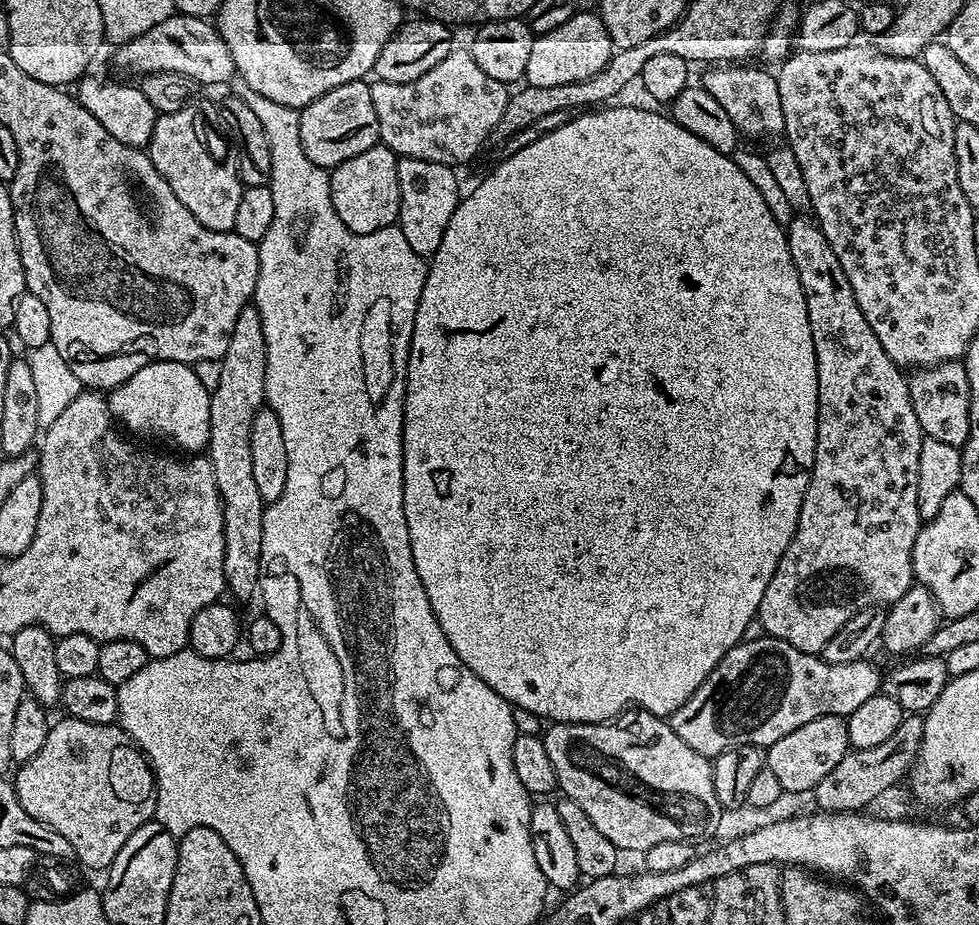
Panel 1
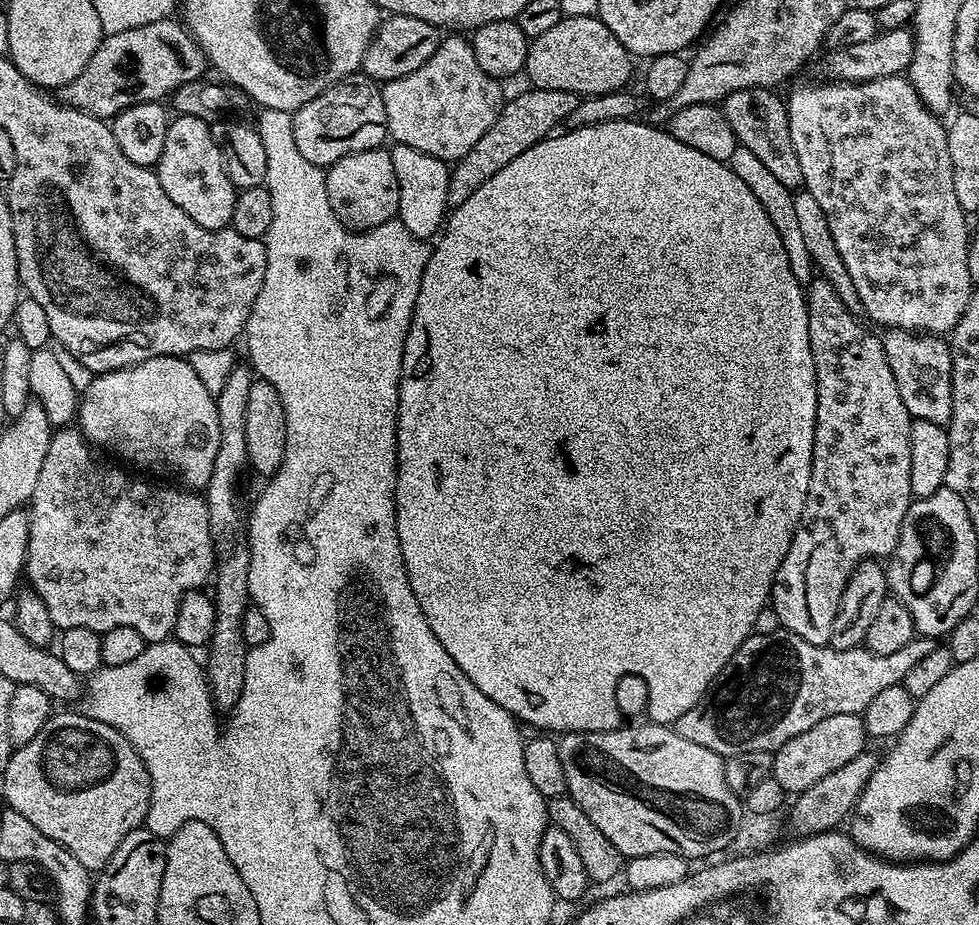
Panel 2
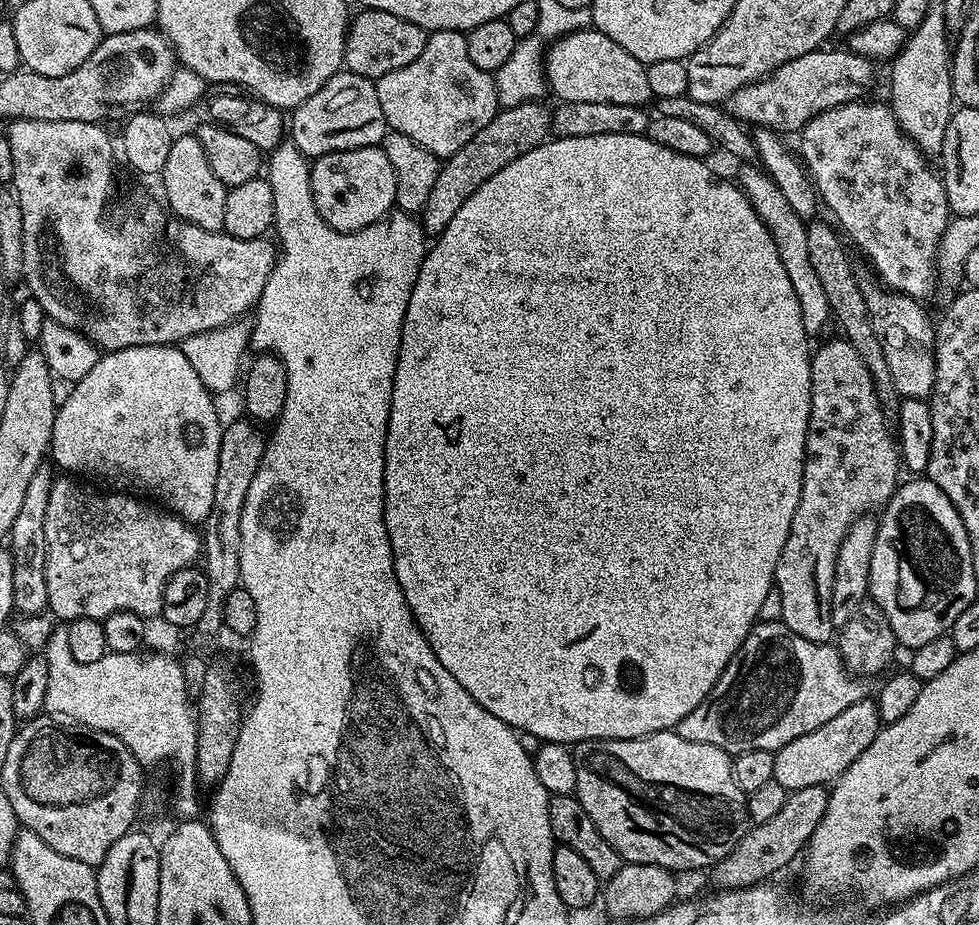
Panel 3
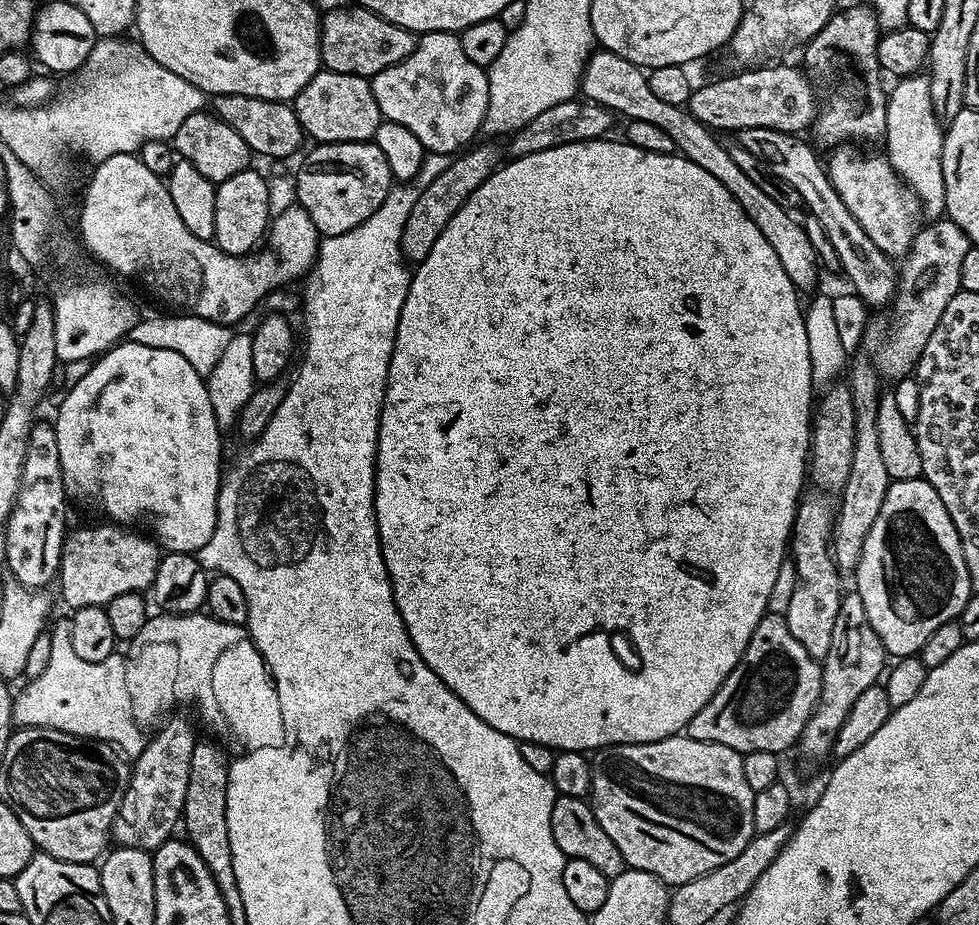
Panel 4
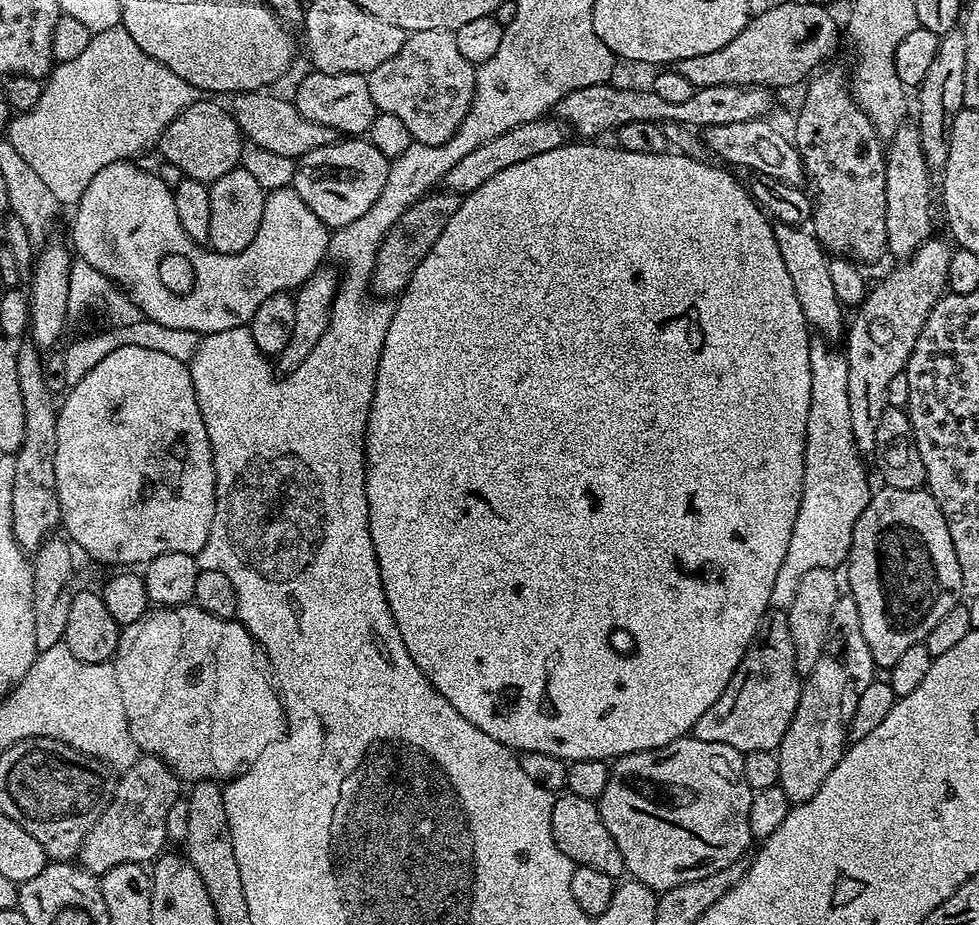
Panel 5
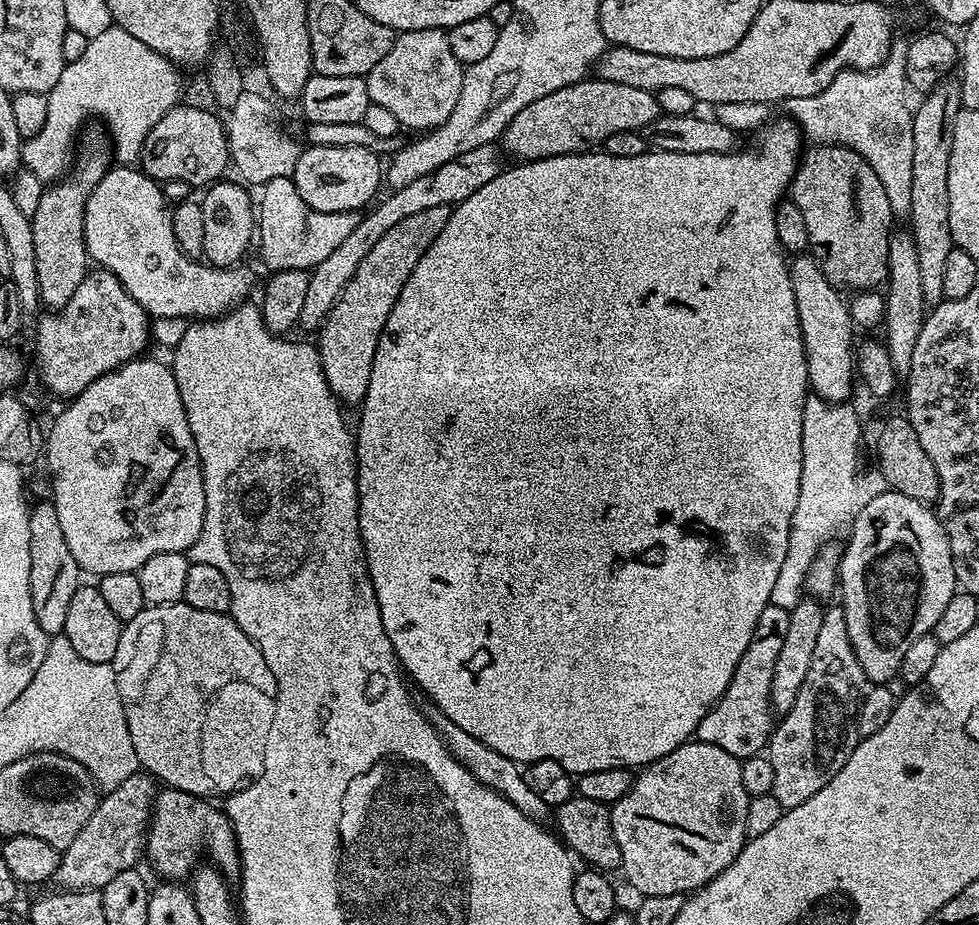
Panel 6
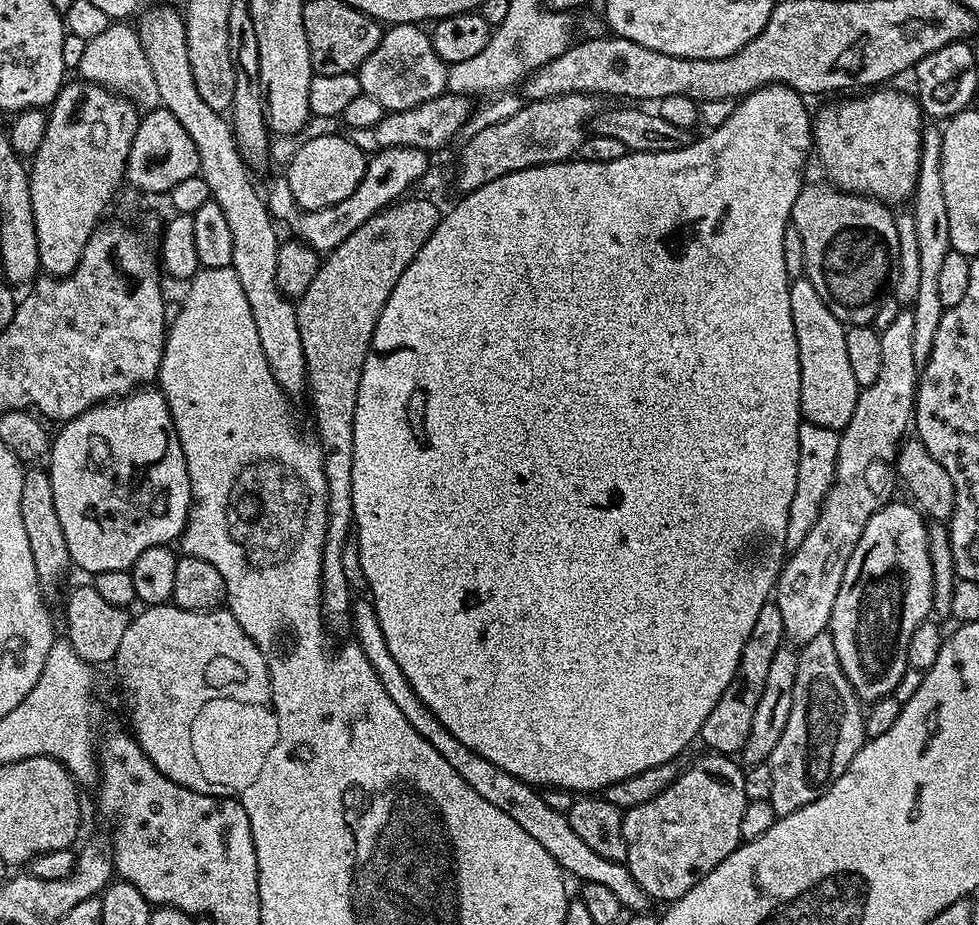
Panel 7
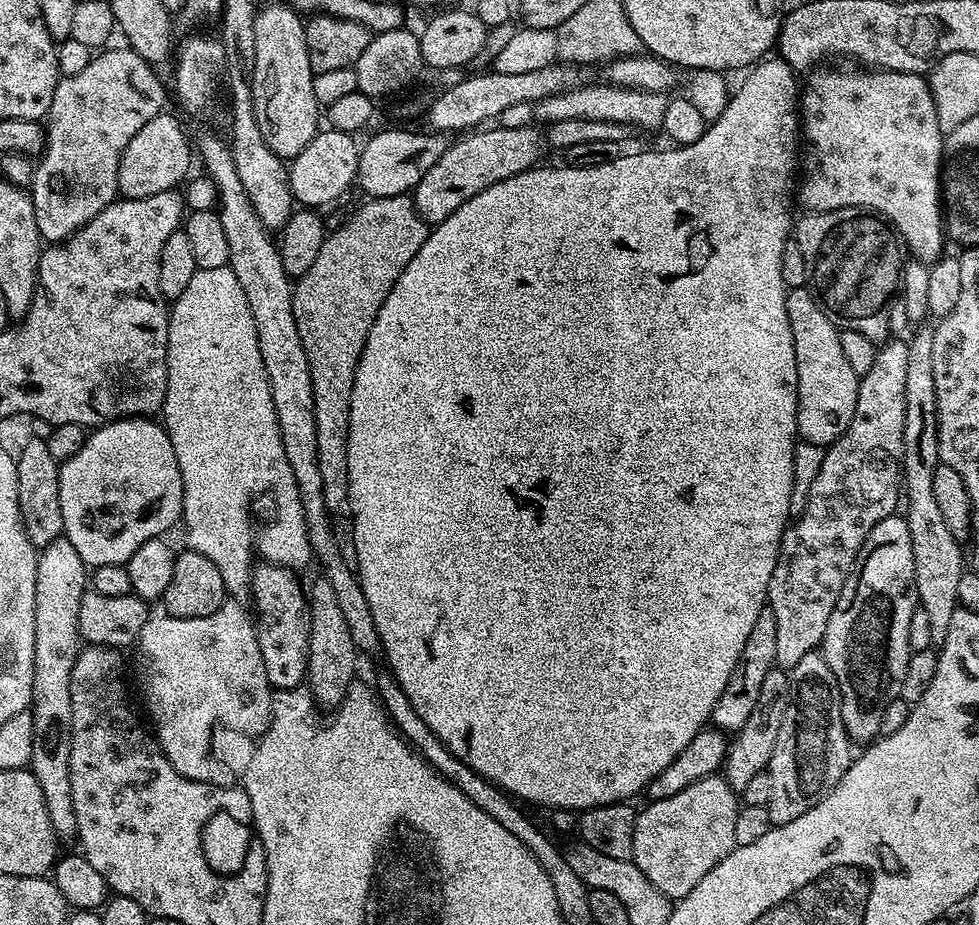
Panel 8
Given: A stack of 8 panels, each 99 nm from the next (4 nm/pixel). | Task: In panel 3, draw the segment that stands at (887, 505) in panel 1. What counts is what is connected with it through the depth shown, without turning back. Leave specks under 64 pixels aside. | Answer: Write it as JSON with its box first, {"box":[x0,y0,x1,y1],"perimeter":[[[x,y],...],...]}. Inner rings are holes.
{"box":[774,338,902,644],"perimeter":[[[843,338],[828,340],[817,352],[815,349],[811,353],[811,358],[812,397],[804,451],[802,494],[798,498],[798,510],[794,510],[794,522],[790,522],[786,546],[782,546],[782,558],[778,558],[774,588],[781,592],[781,621],[784,625],[810,642],[827,644],[834,636],[830,602],[838,548],[858,516],[883,509],[888,499],[896,493],[902,461],[900,445],[890,427],[889,413],[880,405],[876,383],[872,381],[866,362],[862,362],[852,343]]]}

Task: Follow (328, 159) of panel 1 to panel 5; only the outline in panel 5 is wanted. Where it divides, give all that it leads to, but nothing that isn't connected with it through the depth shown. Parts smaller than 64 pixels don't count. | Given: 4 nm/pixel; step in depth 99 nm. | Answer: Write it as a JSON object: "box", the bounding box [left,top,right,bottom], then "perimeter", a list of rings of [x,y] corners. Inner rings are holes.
{"box":[294,71,378,138],"perimeter":[[[309,71],[309,76],[300,80],[296,88],[294,103],[302,118],[310,118],[310,122],[318,122],[322,126],[330,126],[337,134],[348,138],[356,138],[367,133],[370,122],[374,122],[378,111],[374,98],[370,98],[370,86],[364,74],[322,74]]]}

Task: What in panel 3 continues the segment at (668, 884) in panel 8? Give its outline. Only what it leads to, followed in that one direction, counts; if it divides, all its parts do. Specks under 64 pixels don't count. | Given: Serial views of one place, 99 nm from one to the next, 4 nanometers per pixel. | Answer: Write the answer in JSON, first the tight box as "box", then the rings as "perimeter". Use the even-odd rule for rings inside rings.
{"box":[572,730,750,874],"perimeter":[[[669,730],[655,732],[633,740],[584,740],[572,748],[572,757],[574,758],[574,766],[578,770],[578,786],[574,795],[577,800],[582,802],[586,814],[590,814],[590,818],[594,818],[594,826],[598,826],[602,838],[606,838],[606,842],[610,842],[610,846],[614,846],[614,850],[618,850],[621,861],[630,864],[660,866],[667,868],[673,874],[692,872],[695,868],[709,867],[708,869],[711,869],[719,864],[722,858],[726,858],[726,854],[730,854],[730,850],[734,850],[734,846],[738,846],[740,839],[748,832],[750,821],[748,819],[747,795],[740,789],[738,782],[734,782],[733,757],[729,753],[723,752],[718,746],[690,742],[686,738],[682,738],[679,731]]]}

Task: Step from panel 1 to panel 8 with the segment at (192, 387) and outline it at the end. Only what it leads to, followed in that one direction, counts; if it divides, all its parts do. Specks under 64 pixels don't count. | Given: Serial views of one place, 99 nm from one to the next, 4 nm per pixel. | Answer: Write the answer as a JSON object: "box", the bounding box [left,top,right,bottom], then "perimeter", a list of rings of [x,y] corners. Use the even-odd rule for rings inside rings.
{"box":[58,416,184,568],"perimeter":[[[126,416],[122,420],[115,420],[109,424],[93,427],[87,433],[84,445],[81,446],[78,452],[61,463],[58,498],[62,498],[64,537],[68,539],[70,546],[74,546],[74,550],[78,550],[78,558],[82,558],[84,565],[91,566],[92,568],[110,566],[111,564],[127,565],[128,559],[132,557],[134,550],[138,550],[138,546],[142,546],[142,542],[150,542],[151,540],[163,537],[165,534],[168,534],[164,532],[170,531],[175,524],[177,527],[178,521],[181,519],[184,511],[182,474],[178,470],[178,458],[174,458],[174,446],[170,446],[170,438],[168,437],[168,432],[164,429],[163,423],[143,416]]]}

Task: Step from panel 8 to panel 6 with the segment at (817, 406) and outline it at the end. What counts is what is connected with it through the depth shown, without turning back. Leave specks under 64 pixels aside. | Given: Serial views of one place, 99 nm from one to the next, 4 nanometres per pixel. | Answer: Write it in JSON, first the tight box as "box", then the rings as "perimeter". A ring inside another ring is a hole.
{"box":[788,254,854,404],"perimeter":[[[796,254],[788,265],[790,286],[794,286],[794,306],[798,306],[798,322],[808,367],[808,386],[815,395],[832,404],[842,404],[852,399],[854,380],[854,323],[849,312],[849,301],[828,281],[811,254]]]}

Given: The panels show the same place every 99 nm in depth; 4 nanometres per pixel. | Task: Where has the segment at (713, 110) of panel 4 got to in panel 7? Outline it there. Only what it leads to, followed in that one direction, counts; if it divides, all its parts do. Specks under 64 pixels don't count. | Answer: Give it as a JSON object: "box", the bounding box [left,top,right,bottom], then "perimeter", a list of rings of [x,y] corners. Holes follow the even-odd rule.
{"box":[456,93,601,193],"perimeter":[[[586,93],[551,96],[545,100],[529,100],[517,107],[505,120],[499,120],[494,126],[486,126],[486,130],[471,133],[460,152],[460,173],[456,176],[456,184],[461,193],[478,190],[478,186],[486,186],[486,182],[494,182],[494,178],[502,178],[502,174],[514,174],[514,170],[526,170],[543,164],[560,164],[576,156],[576,151],[584,141],[586,129],[601,111],[601,101]]]}

